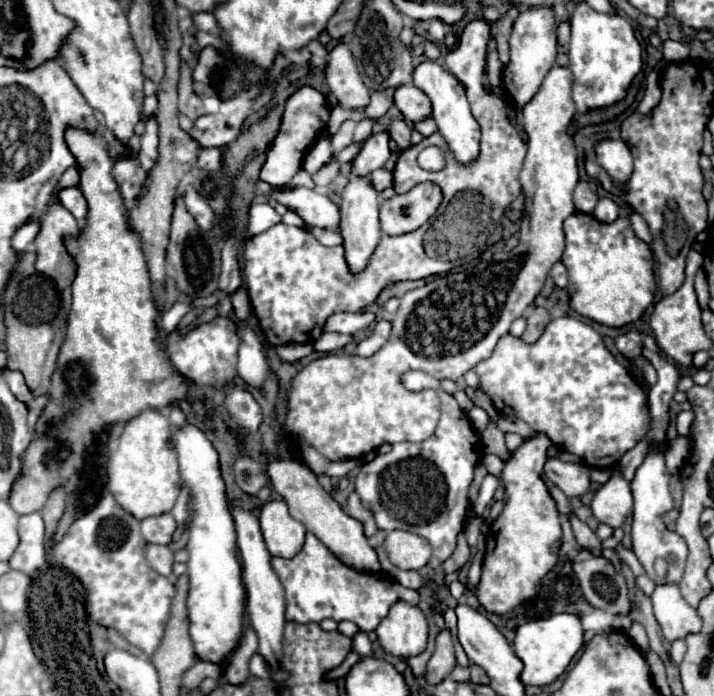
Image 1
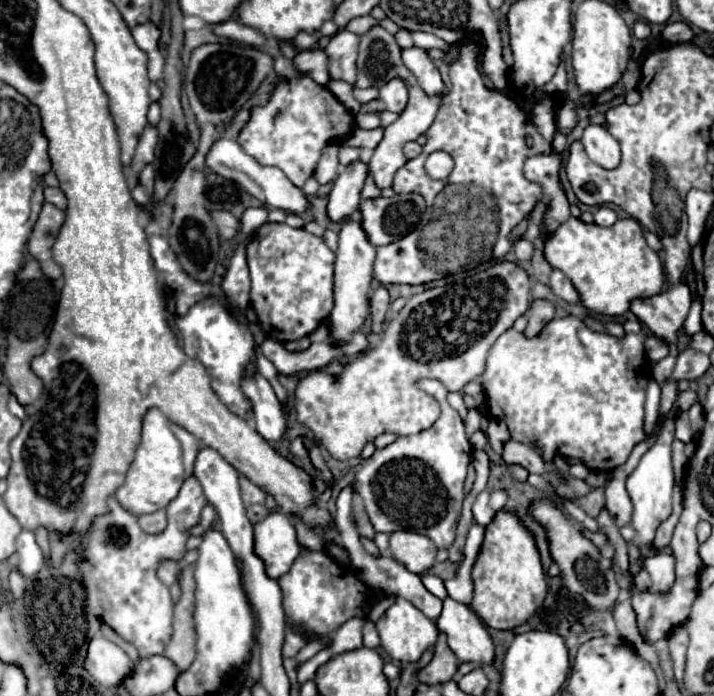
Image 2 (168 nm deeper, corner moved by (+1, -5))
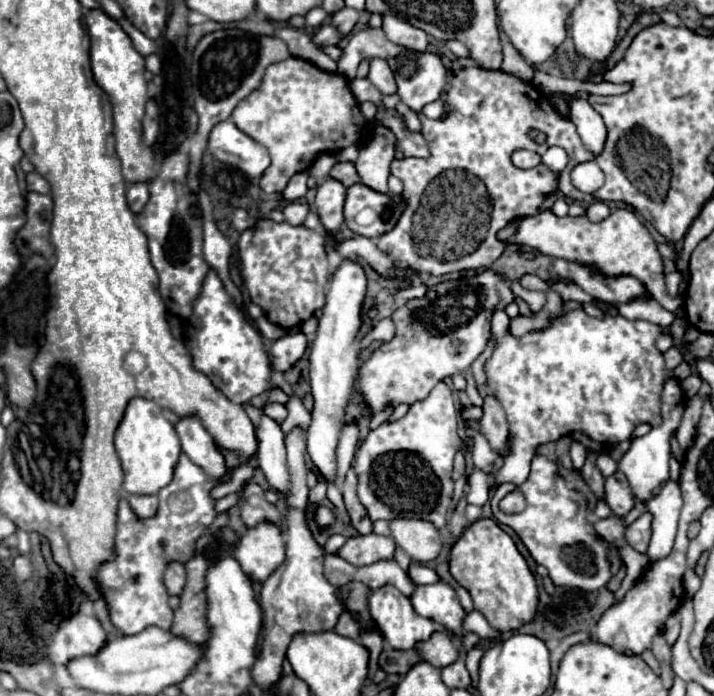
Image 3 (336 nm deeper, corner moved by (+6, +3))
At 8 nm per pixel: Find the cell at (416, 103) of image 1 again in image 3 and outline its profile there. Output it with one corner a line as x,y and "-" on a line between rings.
373,58
371,60
371,68
369,68
367,78
381,90
381,94
393,94
397,90
393,72
383,58

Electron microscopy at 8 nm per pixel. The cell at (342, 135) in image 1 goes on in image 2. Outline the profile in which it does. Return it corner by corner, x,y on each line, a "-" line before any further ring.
348,146
340,148
340,164
350,164
356,158
364,158
366,160
366,152
364,150
356,150
356,148
348,148

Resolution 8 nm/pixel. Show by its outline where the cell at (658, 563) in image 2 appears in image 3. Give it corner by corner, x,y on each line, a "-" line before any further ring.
667,482
667,486
657,496
645,502
645,508
653,514
653,524
651,524
653,534
647,550
647,556
651,560
665,558
671,552
681,504
683,500
681,500
681,490
677,482

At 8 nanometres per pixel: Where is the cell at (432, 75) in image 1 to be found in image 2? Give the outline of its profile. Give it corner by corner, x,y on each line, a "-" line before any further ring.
408,48
402,50
402,60
406,64
406,68
416,76
418,86
428,94
428,96
444,96
444,82
442,76
438,72
438,68
434,66
434,62
430,60
430,56
426,54
426,50
422,48

